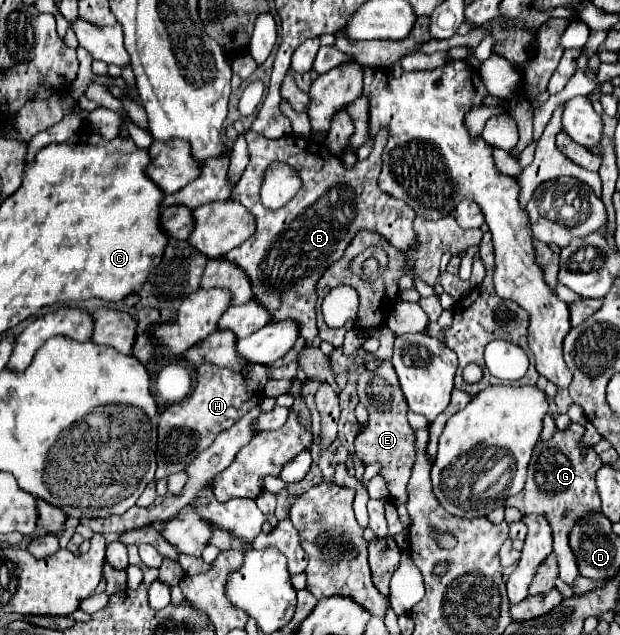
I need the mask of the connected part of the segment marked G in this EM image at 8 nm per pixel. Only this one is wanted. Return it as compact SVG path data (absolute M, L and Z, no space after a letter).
M572 424L566 430L556 430L550 440L538 442L534 446L534 454L530 458L530 470L526 476L526 486L520 494L506 498L504 506L514 506L520 512L542 514L550 522L552 536L554 536L554 554L558 556L560 566L560 580L572 586L578 576L578 564L574 552L570 550L568 536L574 528L576 520L586 518L588 514L600 512L600 496L596 490L596 472L600 470L602 462L596 452L590 448L586 456L580 456L580 438L584 434L584 426Z

